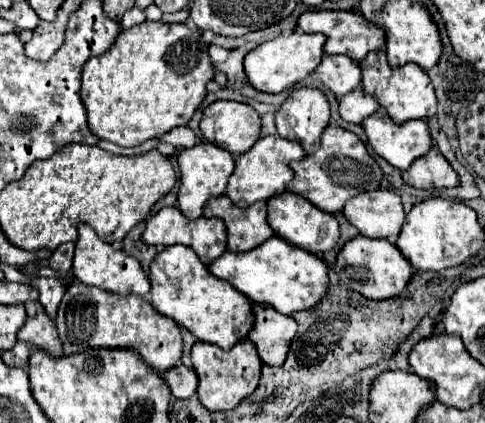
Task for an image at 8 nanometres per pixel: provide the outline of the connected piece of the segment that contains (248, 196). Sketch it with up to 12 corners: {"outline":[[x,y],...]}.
{"outline":[[280,135],[236,157],[226,195],[238,207],[268,201],[306,153]]}

